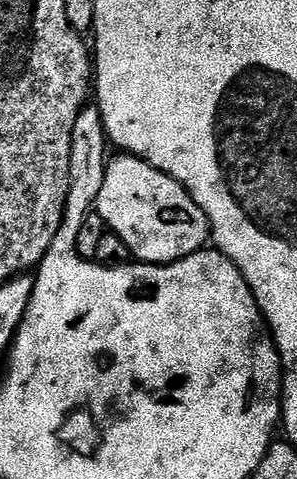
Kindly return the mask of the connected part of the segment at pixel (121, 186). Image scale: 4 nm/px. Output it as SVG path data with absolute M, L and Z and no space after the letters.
M116 154L109 159L106 178L102 182L102 190L98 194L94 210L104 219L107 231L118 234L118 238L126 242L133 257L145 264L173 264L176 260L201 251L210 240L208 219L196 205L194 198L190 198L187 190L174 178L150 166L139 156Z

